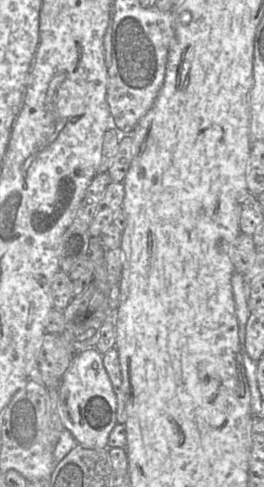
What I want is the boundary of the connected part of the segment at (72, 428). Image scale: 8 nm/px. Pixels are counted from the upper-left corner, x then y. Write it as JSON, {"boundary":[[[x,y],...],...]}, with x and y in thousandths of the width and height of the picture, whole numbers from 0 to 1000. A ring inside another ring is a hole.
{"boundary":[[[326,717],[284,727],[220,797],[220,846],[250,881],[295,912],[413,922],[409,906],[443,862],[443,815],[390,747],[390,727]]]}

